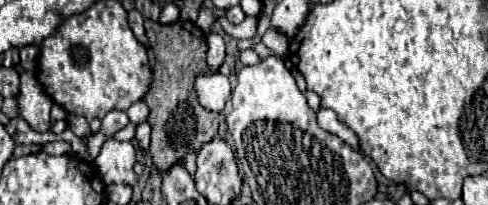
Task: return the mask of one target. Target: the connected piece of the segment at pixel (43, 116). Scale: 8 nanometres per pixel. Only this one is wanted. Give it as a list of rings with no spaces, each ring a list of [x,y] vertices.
[[[32,72],[20,76],[20,96],[18,96],[20,116],[36,132],[50,130],[50,108],[52,100],[44,93],[42,86]]]

